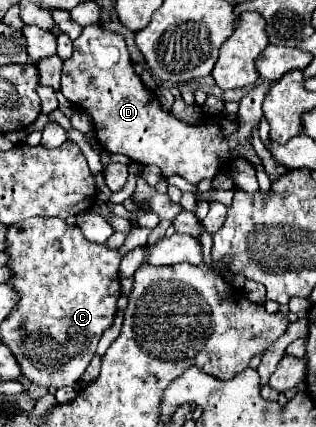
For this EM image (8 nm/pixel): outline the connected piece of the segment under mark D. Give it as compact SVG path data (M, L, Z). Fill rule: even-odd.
M101 25L83 27L81 35L73 41L73 55L63 63L61 73L61 93L75 107L91 115L99 145L103 149L115 149L107 153L127 155L129 159L143 165L157 165L161 167L163 177L181 175L193 185L197 185L201 179L213 179L221 165L231 159L245 157L251 163L259 163L259 157L249 143L249 135L263 117L261 103L267 91L269 85L263 83L253 87L241 99L241 123L231 123L225 115L219 115L207 117L199 127L187 125L165 111L157 97L143 85L141 77L133 69L123 35L103 29Z

